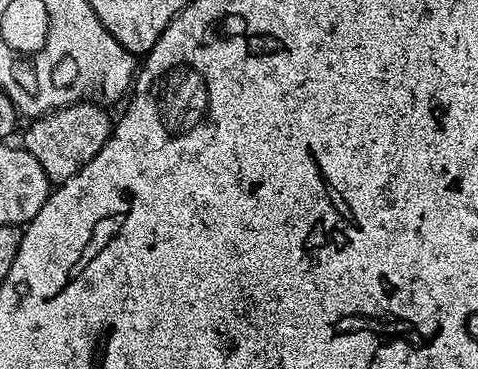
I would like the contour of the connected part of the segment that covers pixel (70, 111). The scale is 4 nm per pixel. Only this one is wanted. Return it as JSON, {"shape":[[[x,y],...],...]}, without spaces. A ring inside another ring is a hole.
{"shape":[[[82,100],[74,106],[64,106],[58,110],[50,110],[40,118],[32,119],[25,130],[23,148],[43,164],[43,172],[47,172],[50,183],[66,182],[71,176],[92,160],[101,151],[103,144],[109,139],[111,117],[104,110],[104,105],[93,100]]]}

